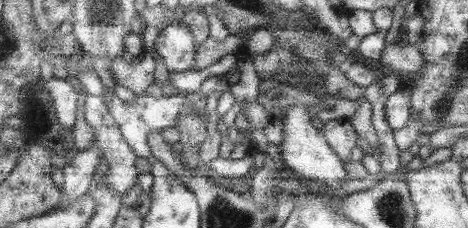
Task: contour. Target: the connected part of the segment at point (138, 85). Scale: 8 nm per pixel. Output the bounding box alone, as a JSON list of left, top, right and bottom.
[112,52,156,95]

